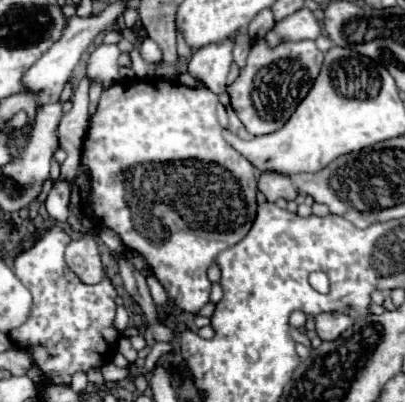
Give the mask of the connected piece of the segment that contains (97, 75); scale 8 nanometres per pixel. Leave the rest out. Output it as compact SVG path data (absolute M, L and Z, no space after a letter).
M101 44L97 50L91 52L87 64L87 76L93 82L101 82L105 88L119 82L119 48L115 44Z

